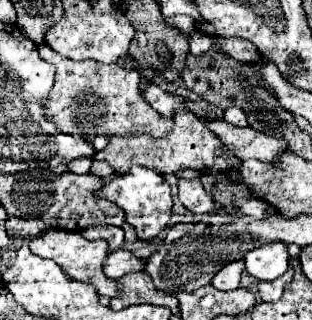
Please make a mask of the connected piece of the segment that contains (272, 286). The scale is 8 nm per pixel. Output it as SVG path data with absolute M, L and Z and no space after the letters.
M289 267L289 271L283 273L281 277L277 277L275 281L265 281L265 283L261 281L259 283L259 297L261 297L261 301L275 301L275 299L279 299L283 295L283 287L289 281L293 281L293 275L295 275L295 269Z

